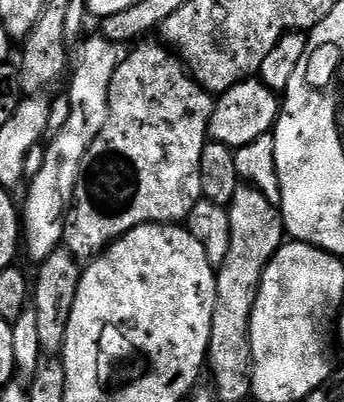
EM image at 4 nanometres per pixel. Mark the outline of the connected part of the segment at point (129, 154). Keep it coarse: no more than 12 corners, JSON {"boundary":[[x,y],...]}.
{"boundary":[[140,44],[65,217],[92,261],[201,200],[214,96]]}

